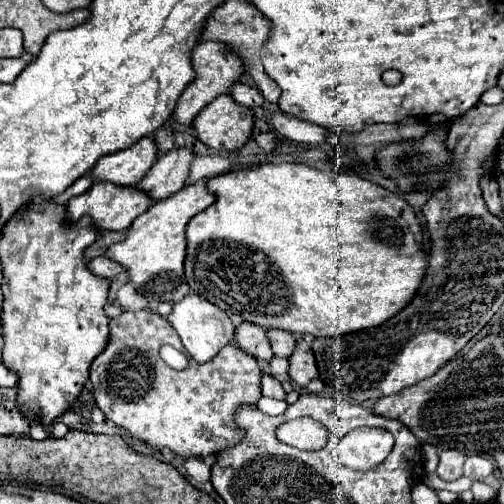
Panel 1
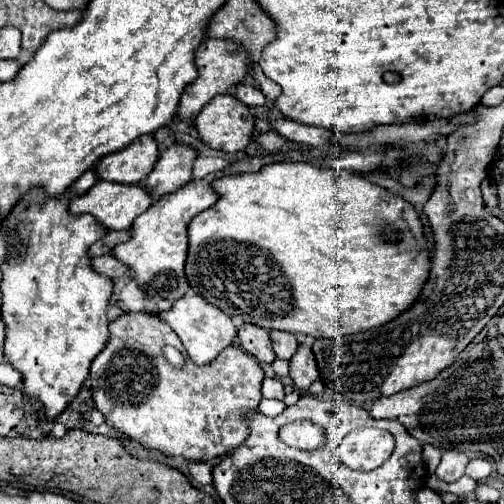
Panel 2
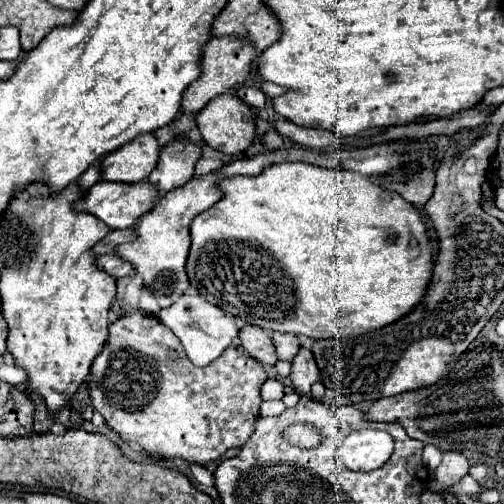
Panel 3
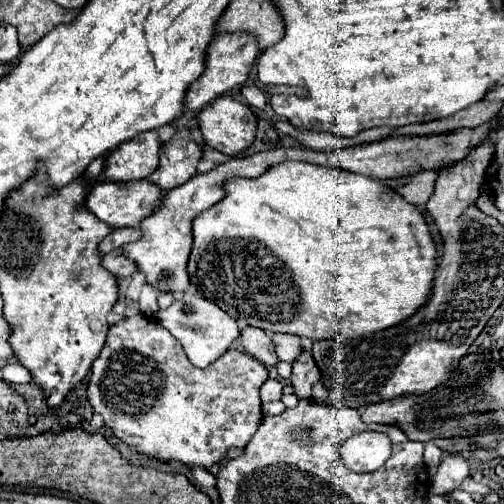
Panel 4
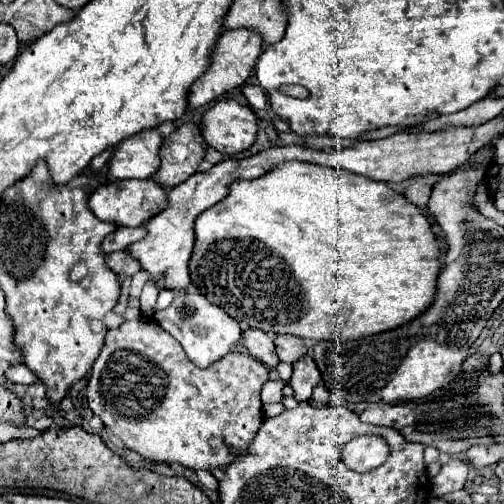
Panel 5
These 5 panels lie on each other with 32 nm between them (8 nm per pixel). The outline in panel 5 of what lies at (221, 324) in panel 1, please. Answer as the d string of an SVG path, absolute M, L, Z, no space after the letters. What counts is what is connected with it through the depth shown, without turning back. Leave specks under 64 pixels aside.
M184 292L180 296L176 296L174 302L166 310L160 310L154 314L154 320L182 344L190 362L196 364L198 368L208 368L210 364L220 360L242 338L242 330L240 330L238 322L200 294Z

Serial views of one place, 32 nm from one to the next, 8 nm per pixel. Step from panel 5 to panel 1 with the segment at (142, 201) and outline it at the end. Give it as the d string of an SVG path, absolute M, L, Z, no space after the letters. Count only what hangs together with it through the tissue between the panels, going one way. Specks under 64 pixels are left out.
M94 182L90 190L86 190L80 196L72 196L70 204L66 206L66 216L70 224L82 220L84 216L90 216L92 228L100 232L110 232L110 230L128 230L132 222L146 212L150 206L150 200L138 190L138 188L122 188L112 182Z

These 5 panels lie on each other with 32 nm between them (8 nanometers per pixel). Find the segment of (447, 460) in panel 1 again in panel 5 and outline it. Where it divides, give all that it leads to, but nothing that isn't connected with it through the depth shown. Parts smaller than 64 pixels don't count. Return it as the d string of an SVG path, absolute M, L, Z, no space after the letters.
M450 458L446 464L442 464L440 472L432 478L432 494L444 496L448 492L460 490L468 478L470 466L464 460Z

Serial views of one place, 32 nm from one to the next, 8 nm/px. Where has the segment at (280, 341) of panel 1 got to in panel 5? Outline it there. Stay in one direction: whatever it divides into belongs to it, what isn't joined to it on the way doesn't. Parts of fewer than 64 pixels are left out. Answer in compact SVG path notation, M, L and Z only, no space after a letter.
M276 334L274 344L276 344L278 358L280 358L282 362L288 362L288 364L294 364L300 356L306 354L306 346L304 346L302 338L298 338L298 336Z

